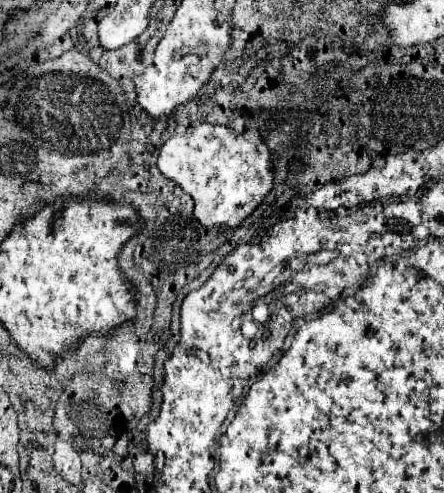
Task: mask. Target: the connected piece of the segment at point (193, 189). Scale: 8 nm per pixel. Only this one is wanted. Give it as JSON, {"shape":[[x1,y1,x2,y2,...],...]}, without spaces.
{"shape":[[263,112,252,114,242,136,237,138,225,126,201,122,189,134,175,134,163,144,157,168,193,198,193,214,205,228,217,224,239,226,269,194,273,186,271,152,259,132,267,118,270,117]]}

